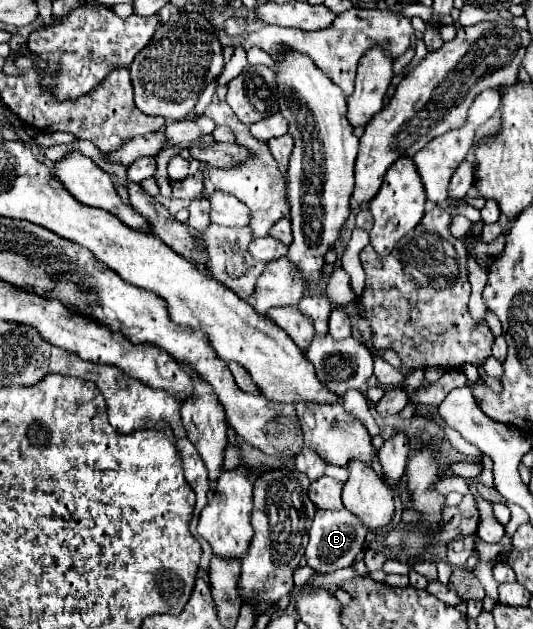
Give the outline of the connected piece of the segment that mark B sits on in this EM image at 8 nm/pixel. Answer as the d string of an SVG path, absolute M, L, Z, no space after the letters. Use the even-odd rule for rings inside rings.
M345 508L317 510L313 524L311 524L311 530L309 530L309 544L305 548L307 566L311 566L319 574L329 574L339 568L351 566L355 562L355 556L363 550L365 536L367 536L367 530L363 528L363 524Z

